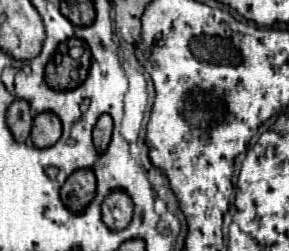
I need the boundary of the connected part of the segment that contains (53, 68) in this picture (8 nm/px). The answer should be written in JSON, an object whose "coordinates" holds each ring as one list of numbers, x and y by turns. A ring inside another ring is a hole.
{"coordinates":[[70,38,70,40,62,42,62,44,58,46,58,50,56,50,56,52,62,56,60,64,56,64,54,60,50,60,48,66,46,66,46,82,48,82,52,88,56,88,56,90,76,88,76,86,80,86,80,84,86,80,86,76,88,76,90,62,92,62,90,50,86,48,84,54,82,54,78,60,72,60,70,54,68,54,68,50,70,50,72,46,84,46,84,48,86,48,84,40]]}

